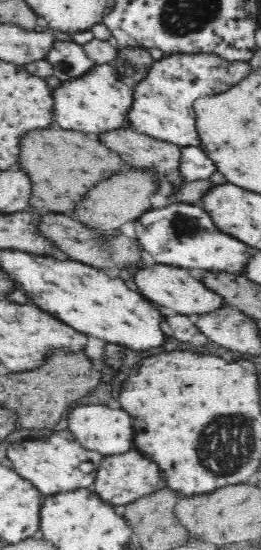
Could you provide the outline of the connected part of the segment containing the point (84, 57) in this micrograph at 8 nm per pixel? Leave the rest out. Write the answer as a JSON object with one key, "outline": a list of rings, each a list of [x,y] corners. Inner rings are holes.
{"outline":[[[72,41],[55,42],[47,60],[55,69],[54,76],[63,82],[71,78],[83,78],[85,74],[99,66],[81,45]]]}

